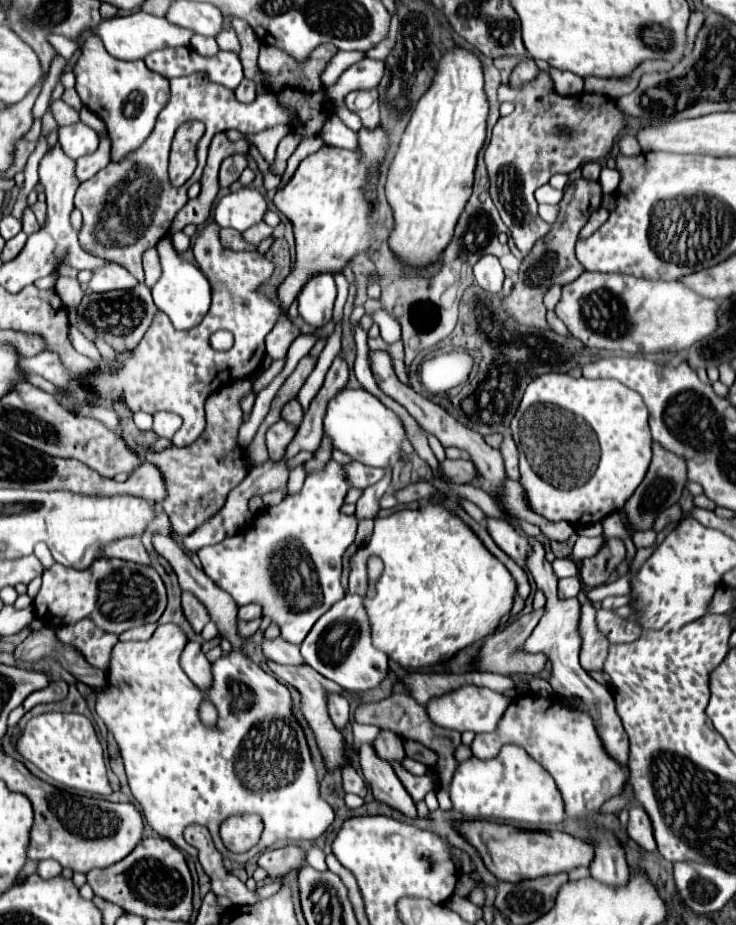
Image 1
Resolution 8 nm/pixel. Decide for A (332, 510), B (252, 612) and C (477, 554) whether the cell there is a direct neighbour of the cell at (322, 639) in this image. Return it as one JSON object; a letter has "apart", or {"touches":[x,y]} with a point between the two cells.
{"A":{"touches":[319,618]},"B":"apart","C":{"touches":[369,627]}}

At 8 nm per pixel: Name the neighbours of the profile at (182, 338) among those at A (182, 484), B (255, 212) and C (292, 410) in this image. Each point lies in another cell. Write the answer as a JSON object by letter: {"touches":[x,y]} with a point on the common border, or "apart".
{"A":{"touches":[204,411]},"B":{"touches":[216,223]},"C":"apart"}

